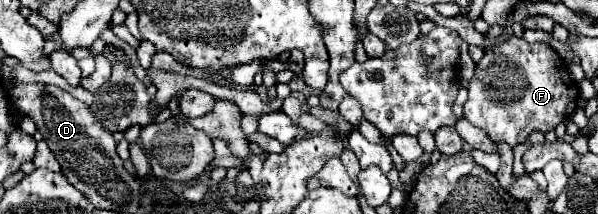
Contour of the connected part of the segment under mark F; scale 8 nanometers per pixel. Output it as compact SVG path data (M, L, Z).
M511 37L495 47L489 47L483 59L475 67L475 77L469 83L469 97L463 105L463 117L471 121L475 127L483 129L495 143L507 143L511 147L523 143L531 131L551 131L561 121L569 119L577 109L579 87L571 79L565 61L547 45L547 43L529 43L525 39Z

